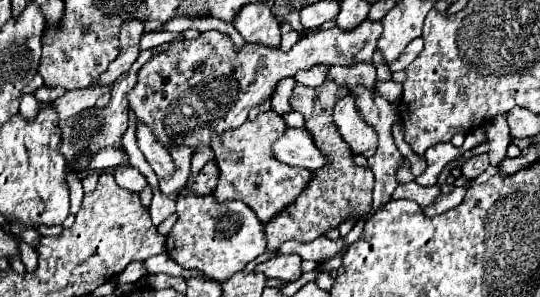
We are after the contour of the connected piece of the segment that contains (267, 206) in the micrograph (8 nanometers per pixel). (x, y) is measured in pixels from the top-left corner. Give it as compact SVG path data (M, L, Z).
M274 110L258 114L254 120L246 120L240 128L228 130L228 134L212 138L212 150L220 170L220 180L214 190L218 202L242 200L248 204L258 220L266 224L282 210L286 210L310 184L312 172L306 168L294 168L278 162L272 154L272 144L288 130L286 120Z

